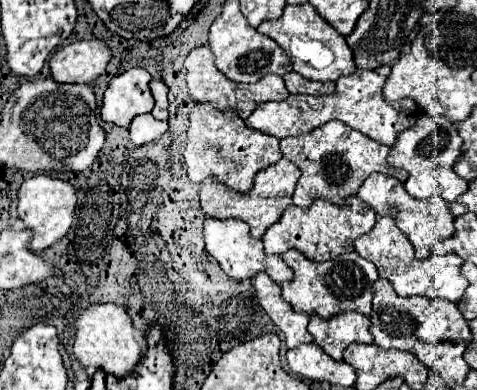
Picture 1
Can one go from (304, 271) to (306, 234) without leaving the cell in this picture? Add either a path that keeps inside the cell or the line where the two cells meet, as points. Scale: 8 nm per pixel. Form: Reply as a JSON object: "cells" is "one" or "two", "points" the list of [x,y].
{"cells":"two","points":[[281,256],[293,249],[299,251],[300,255],[305,255],[309,260],[313,260],[313,262],[326,262],[345,254]]}

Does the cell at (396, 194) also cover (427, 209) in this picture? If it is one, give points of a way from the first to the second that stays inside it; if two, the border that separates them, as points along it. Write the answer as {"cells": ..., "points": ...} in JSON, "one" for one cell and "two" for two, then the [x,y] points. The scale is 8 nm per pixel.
{"cells":"one","points":[[412,205]]}

